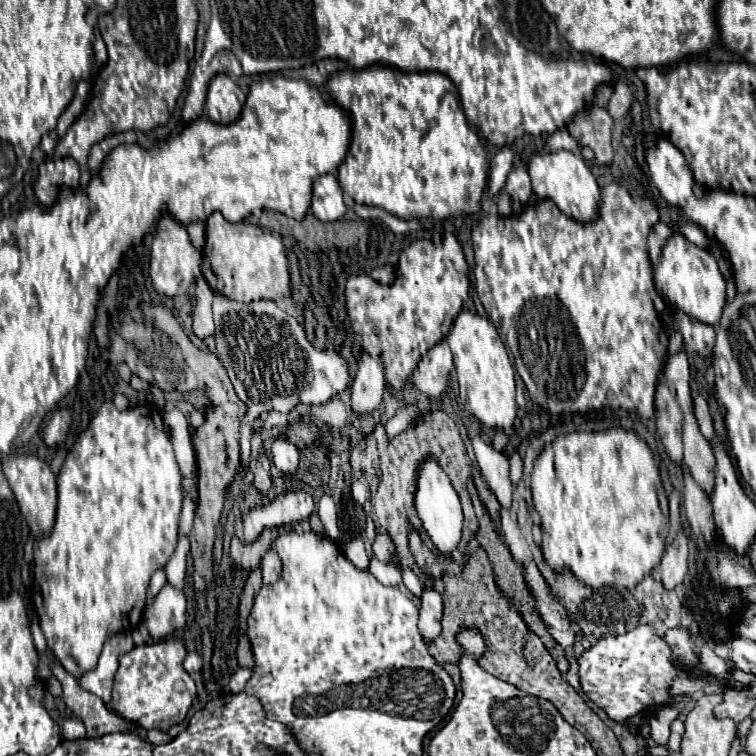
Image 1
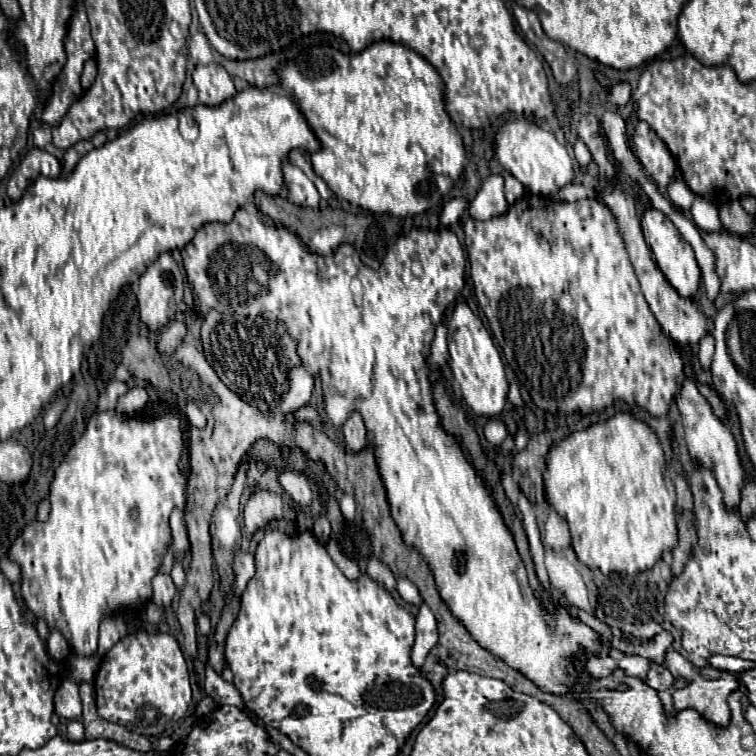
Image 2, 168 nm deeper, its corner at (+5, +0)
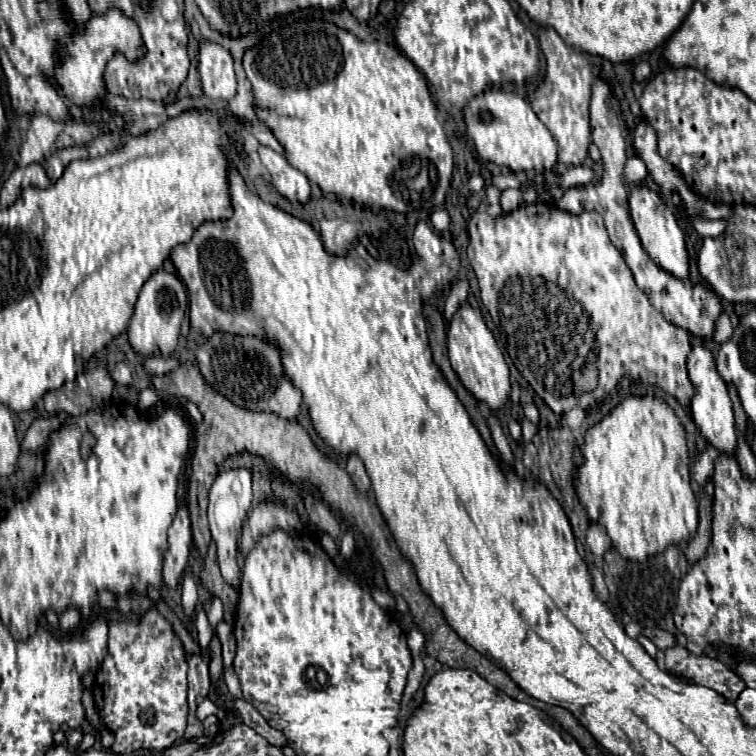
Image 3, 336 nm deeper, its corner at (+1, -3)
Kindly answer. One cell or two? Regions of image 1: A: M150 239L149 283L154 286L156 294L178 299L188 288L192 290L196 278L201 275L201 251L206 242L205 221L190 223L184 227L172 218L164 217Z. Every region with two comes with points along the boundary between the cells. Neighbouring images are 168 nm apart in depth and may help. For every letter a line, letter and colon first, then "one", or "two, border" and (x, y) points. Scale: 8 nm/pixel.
A: two, border (185, 227), (189, 242), (200, 252)

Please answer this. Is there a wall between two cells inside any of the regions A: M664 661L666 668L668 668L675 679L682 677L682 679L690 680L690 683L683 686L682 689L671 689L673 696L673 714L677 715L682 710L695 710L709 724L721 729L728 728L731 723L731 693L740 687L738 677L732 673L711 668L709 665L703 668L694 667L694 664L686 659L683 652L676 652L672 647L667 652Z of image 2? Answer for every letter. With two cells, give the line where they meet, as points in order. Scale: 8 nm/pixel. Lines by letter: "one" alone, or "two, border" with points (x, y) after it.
A: one

